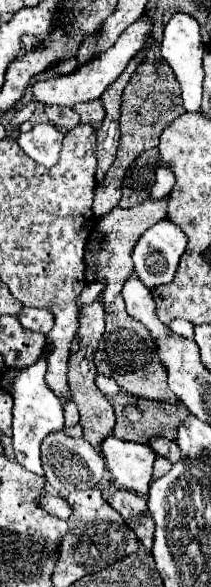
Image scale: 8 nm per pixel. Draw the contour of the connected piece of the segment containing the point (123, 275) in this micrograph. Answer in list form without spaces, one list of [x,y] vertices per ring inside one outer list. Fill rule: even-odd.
[[[148,199],[146,203],[132,207],[132,209],[114,207],[114,211],[110,211],[106,217],[102,217],[102,231],[106,231],[106,247],[102,247],[102,251],[98,251],[98,279],[96,281],[106,277],[106,289],[100,295],[104,307],[108,307],[114,301],[114,297],[122,291],[124,281],[134,271],[134,265],[130,263],[134,245],[138,243],[138,239],[142,237],[142,233],[146,229],[150,229],[164,217],[166,217],[166,199]]]

